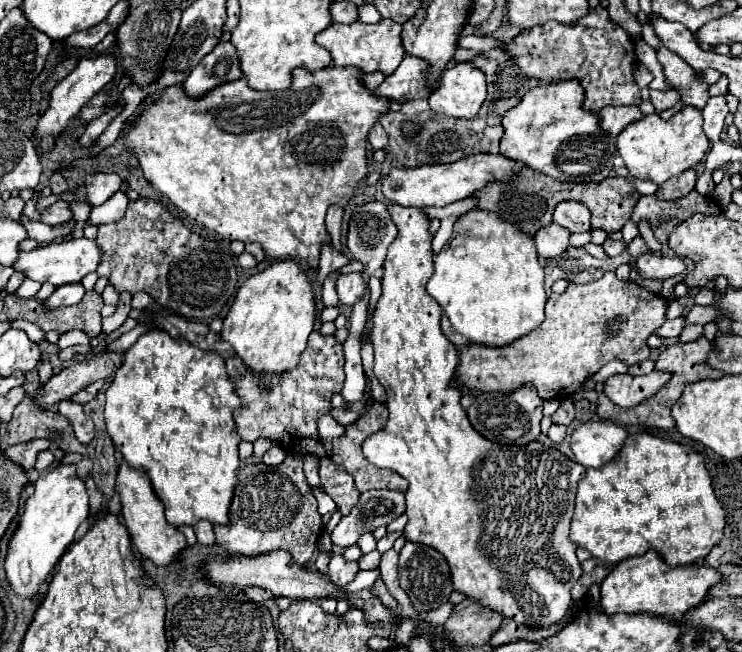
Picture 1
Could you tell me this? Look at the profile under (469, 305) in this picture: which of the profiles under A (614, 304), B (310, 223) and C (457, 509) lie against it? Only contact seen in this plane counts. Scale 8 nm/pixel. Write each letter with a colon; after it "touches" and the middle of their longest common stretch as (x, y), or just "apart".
A: touches (519, 338)
B: apart
C: touches (427, 290)

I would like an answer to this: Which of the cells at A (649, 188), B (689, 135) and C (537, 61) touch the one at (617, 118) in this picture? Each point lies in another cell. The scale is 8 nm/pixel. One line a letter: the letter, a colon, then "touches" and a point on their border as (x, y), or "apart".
A: apart
B: touches (627, 125)
C: touches (617, 106)

